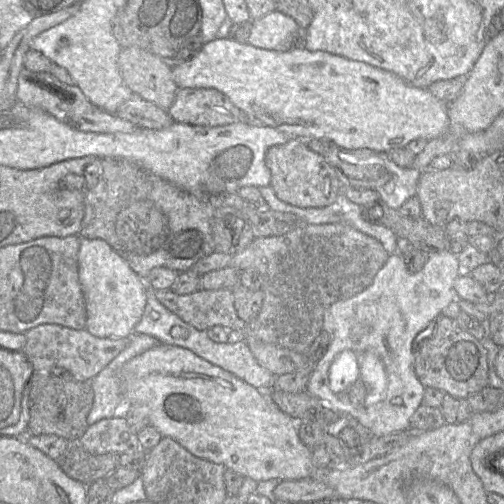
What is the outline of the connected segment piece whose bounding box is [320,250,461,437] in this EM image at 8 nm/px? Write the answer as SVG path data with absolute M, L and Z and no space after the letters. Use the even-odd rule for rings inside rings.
M444 250L428 255L427 261L417 273L409 273L406 269L402 255L393 253L389 255L384 266L376 274L372 284L361 293L332 304L324 313L323 330L327 331L332 338L329 347L333 349L333 357L329 362L329 368L321 375L323 387L333 394L329 387L328 373L332 362L344 350L352 350L359 354L365 351L372 351L378 354L382 360L387 373L386 398L375 405L368 407L353 407L347 405L347 412L350 417L357 420L366 427L372 436L381 437L395 432L401 432L410 427L410 418L423 402L425 386L418 379L414 370L413 340L417 334L428 324L435 323L437 317L456 298L454 281L461 274L458 257L450 250ZM400 397L403 400L401 405L392 403L392 399Z

